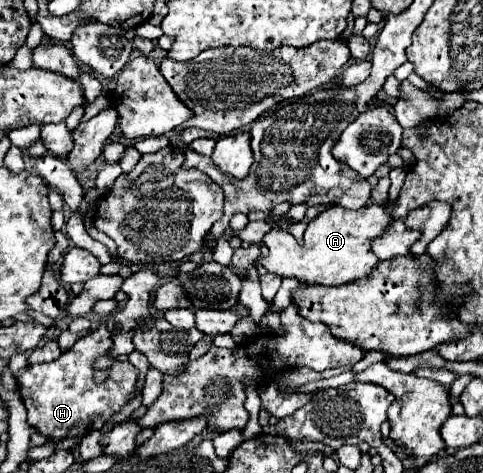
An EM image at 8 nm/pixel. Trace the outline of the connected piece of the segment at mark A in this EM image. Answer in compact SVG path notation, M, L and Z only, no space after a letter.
M368 204L358 210L332 206L308 224L302 240L296 240L286 230L270 230L262 240L270 250L270 254L262 258L262 266L278 276L296 276L300 282L342 286L370 276L372 268L380 262L372 252L372 240L382 236L390 224L392 216L380 204Z

